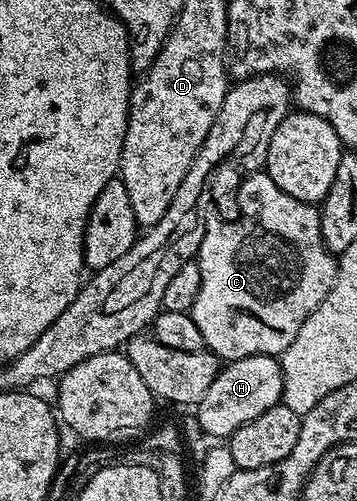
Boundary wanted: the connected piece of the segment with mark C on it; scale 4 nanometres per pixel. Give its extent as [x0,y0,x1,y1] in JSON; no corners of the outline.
[190,170,339,362]

